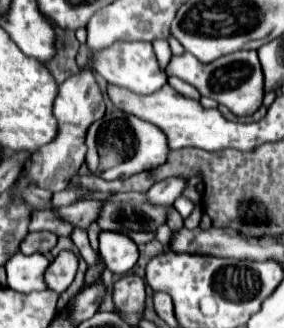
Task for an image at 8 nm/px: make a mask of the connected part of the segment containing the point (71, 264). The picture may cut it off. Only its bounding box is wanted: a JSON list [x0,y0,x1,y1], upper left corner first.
[45,251,77,293]

